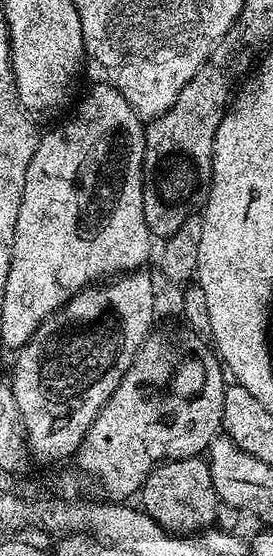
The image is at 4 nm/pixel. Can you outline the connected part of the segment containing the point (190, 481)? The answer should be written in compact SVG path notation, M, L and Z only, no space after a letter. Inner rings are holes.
M189 456L155 465L140 491L141 507L171 534L198 534L214 524L220 503L205 459ZM197 532L197 533L194 533Z

